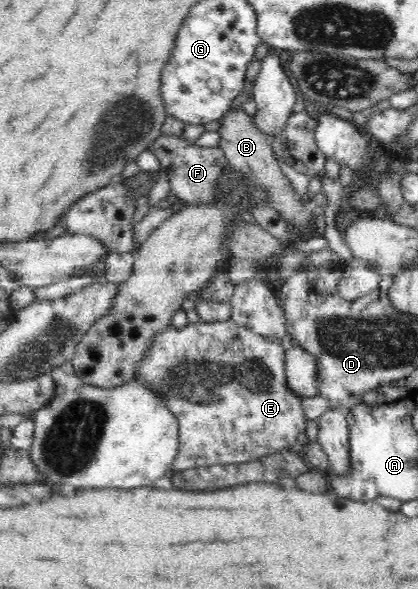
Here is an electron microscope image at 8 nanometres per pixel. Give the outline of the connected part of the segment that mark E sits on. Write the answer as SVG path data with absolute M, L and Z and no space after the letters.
M231 320L197 322L181 329L171 326L156 335L135 376L146 382L178 418L179 449L171 465L173 471L254 461L274 451L289 449L298 435L305 433L304 397L288 389L286 352L280 341L256 334Z

